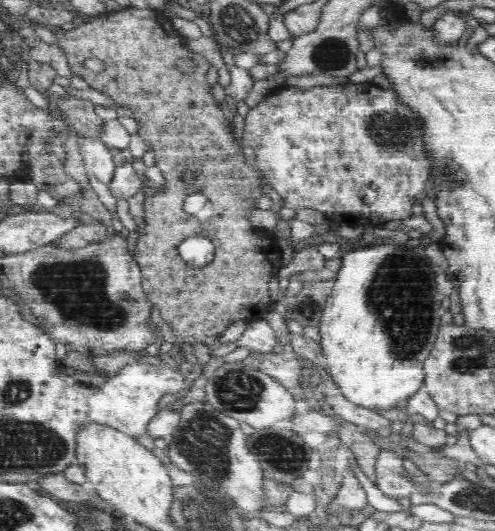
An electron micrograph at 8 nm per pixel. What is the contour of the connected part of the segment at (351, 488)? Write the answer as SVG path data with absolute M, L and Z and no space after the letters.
M350 467L343 471L341 481L338 495L332 499L332 503L327 507L330 514L336 514L339 509L355 512L369 505L366 491Z

